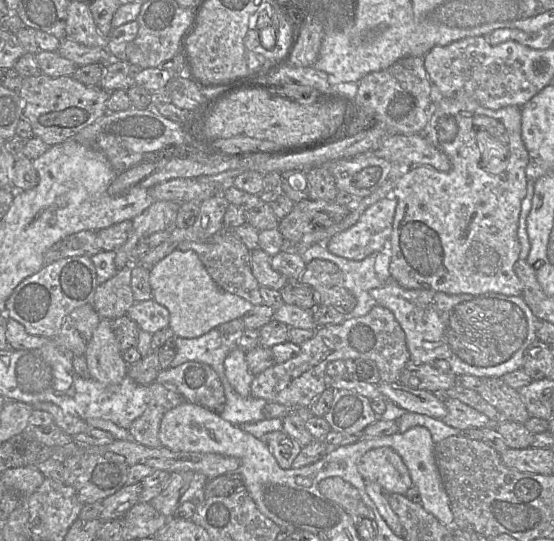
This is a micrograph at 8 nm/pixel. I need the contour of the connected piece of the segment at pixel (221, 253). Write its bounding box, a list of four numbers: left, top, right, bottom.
[177,230,262,306]

